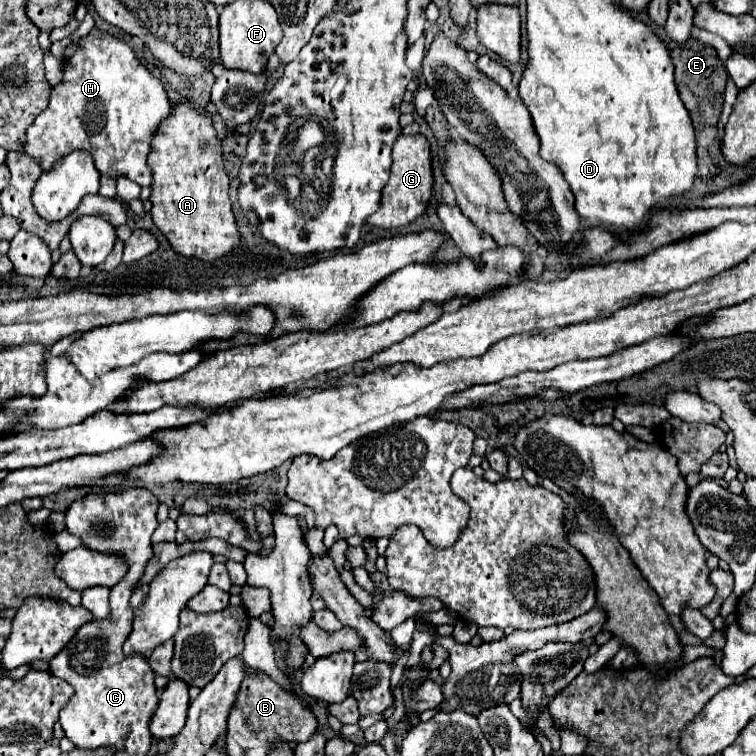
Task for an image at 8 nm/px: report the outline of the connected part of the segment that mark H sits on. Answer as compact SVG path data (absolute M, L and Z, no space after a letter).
M93 29L81 43L79 51L63 63L63 81L53 87L49 107L33 121L33 125L27 131L27 145L25 153L41 161L43 171L51 169L51 165L75 151L75 149L87 149L93 155L95 167L101 175L109 177L127 177L141 187L149 187L153 183L153 173L147 165L147 155L151 151L153 135L157 133L157 127L167 119L171 113L171 103L167 99L165 87L159 79L155 79L135 57L131 47L127 47L117 37Z

